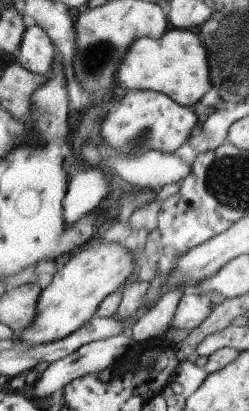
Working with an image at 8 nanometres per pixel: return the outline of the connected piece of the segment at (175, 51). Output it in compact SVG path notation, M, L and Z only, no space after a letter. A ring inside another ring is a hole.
M172 28L160 38L138 38L126 52L116 70L116 86L124 90L154 90L166 94L178 104L190 107L212 90L208 54L204 48L204 36L199 29Z

